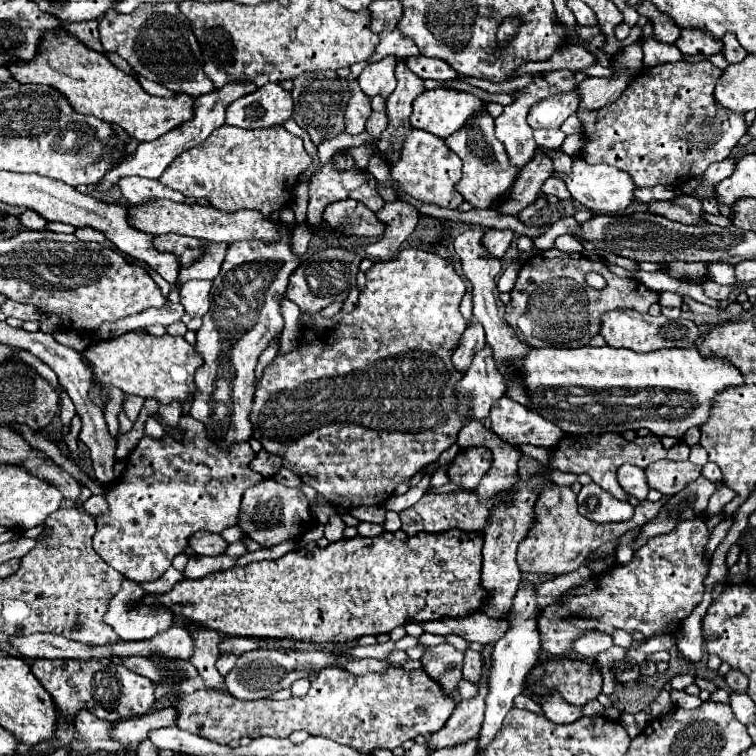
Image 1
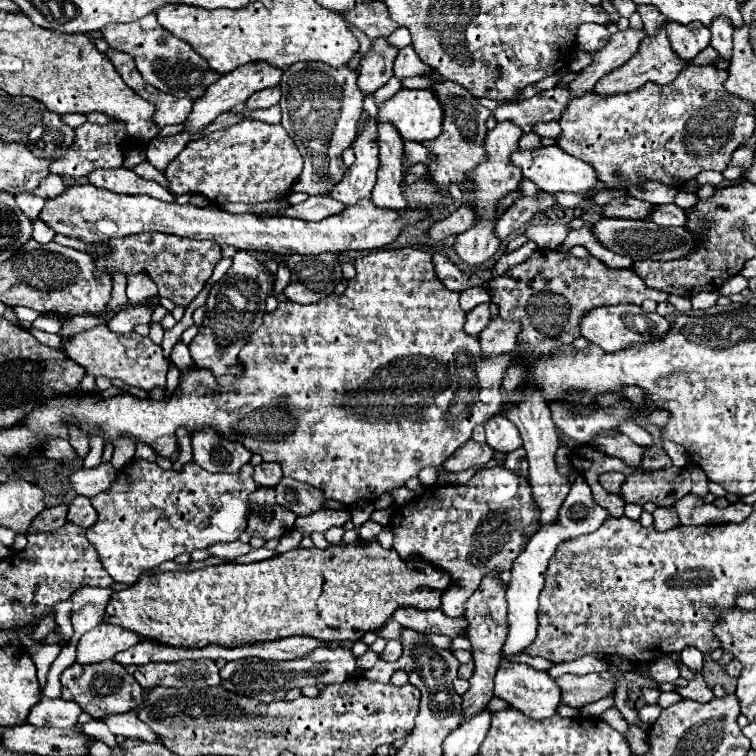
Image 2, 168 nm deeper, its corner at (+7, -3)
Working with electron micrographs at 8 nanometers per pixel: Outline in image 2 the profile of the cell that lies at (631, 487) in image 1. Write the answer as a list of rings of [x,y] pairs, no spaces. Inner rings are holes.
[[[606,472],[598,478],[598,482],[602,484],[602,488],[610,494],[618,494],[620,492],[620,486],[624,484],[624,474],[622,472]]]

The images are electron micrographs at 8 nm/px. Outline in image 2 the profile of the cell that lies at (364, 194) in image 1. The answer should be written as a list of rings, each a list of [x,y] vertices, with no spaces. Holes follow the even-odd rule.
[[[368,118],[364,122],[364,128],[352,142],[356,162],[348,168],[342,182],[334,186],[332,190],[334,200],[348,206],[356,204],[362,198],[370,198],[378,170],[378,140],[374,140],[374,136],[378,136],[378,124],[374,118]]]

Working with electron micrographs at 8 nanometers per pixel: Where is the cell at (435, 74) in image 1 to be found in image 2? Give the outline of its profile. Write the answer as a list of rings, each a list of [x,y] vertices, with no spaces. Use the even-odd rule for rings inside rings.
[[[412,46],[400,48],[398,56],[394,60],[394,76],[396,78],[408,78],[408,76],[422,76],[422,74],[430,74],[432,70],[422,64],[422,60],[418,60],[418,54],[414,52]]]

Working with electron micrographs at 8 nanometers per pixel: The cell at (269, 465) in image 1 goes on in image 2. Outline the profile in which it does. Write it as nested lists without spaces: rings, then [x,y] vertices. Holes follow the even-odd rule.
[[[262,462],[254,466],[254,482],[258,486],[276,486],[282,478],[282,468],[276,462]]]

